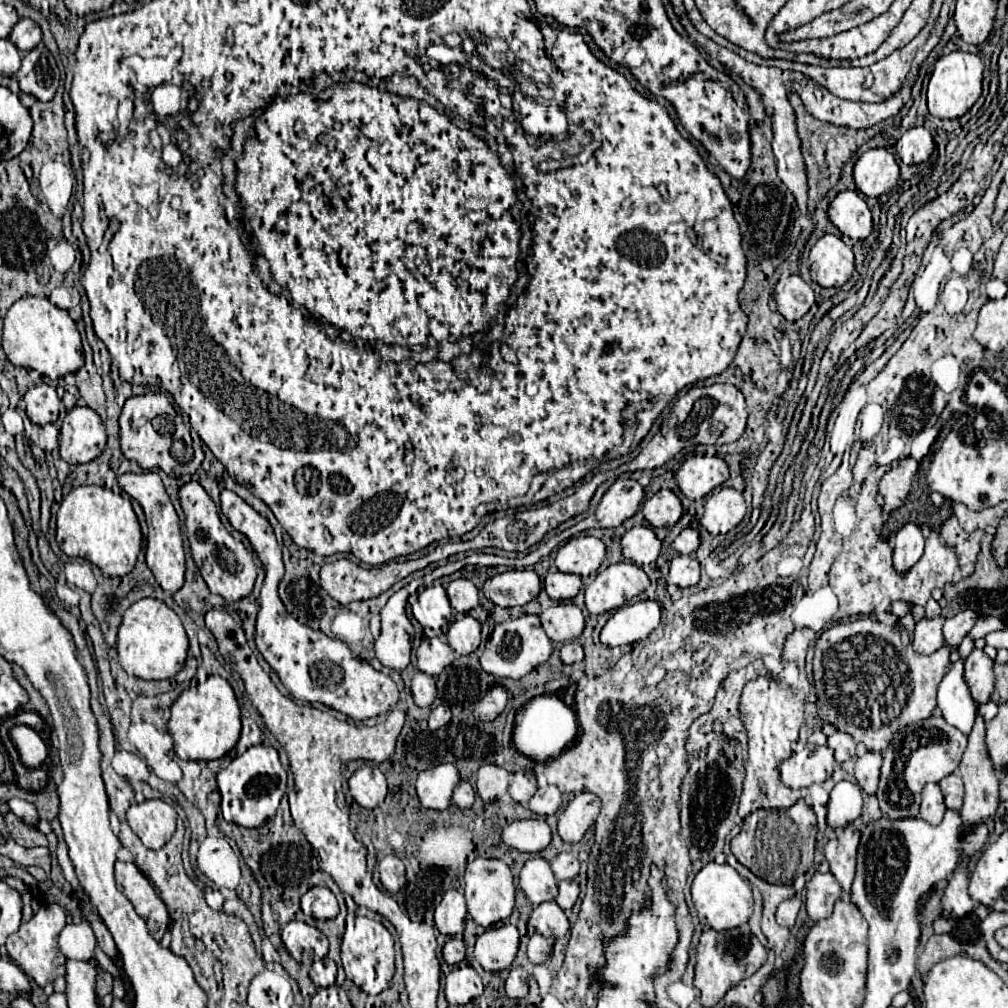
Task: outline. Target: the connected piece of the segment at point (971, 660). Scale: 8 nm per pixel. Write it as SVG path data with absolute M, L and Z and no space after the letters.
M972 650L972 654L964 662L964 678L976 704L990 700L990 694L994 688L992 666L994 662L982 650Z

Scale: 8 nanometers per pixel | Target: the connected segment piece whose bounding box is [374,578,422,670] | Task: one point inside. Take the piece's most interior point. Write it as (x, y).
(393, 647)

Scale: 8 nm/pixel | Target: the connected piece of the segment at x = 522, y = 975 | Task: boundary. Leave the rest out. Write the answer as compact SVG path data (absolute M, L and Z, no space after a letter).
M512 968L506 978L506 994L520 1000L528 994L528 972L524 968Z

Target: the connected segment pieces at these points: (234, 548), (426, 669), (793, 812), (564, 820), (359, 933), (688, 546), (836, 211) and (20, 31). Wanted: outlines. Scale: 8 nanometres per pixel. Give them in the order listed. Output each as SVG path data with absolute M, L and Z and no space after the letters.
M188 482L180 488L180 504L186 516L186 534L192 550L192 558L208 584L210 592L222 596L224 600L240 600L252 594L256 580L256 566L252 552L240 540L234 540L232 534L224 528L218 516L218 508L206 490L198 482Z
M426 638L416 650L418 670L430 676L438 676L454 662L454 650L440 638Z
M796 802L794 806L786 810L756 810L750 816L744 818L744 826L736 838L732 838L732 854L736 860L752 870L758 878L770 882L770 884L792 884L796 876L804 874L812 866L814 856L814 844L816 844L816 814L812 812L806 802Z
M590 792L578 794L564 808L564 812L558 815L558 835L564 842L570 844L580 842L580 838L590 828L598 812L600 812L600 800L594 794Z
M356 916L352 918L352 922L346 920L340 956L346 978L350 978L366 994L380 994L382 990L388 988L394 976L394 940L378 920L366 916Z
M694 528L682 530L676 536L676 540L672 542L674 550L680 552L680 554L692 554L698 548L698 544L700 544L700 536L698 536L698 530L694 530Z
M842 190L828 206L830 222L848 238L862 240L872 232L872 214L866 202L852 190Z
M20 18L18 24L14 26L14 30L10 32L8 40L22 52L28 52L32 48L38 46L38 42L42 40L42 30L40 26L32 20L32 18Z

